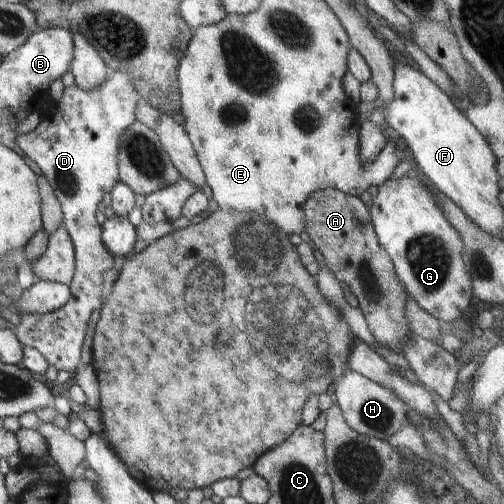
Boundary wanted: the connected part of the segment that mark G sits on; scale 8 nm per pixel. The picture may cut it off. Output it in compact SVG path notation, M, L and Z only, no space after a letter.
M416 175L386 180L377 191L369 207L372 226L380 246L394 264L399 282L427 314L456 324L473 297L460 234L444 218L438 202Z

